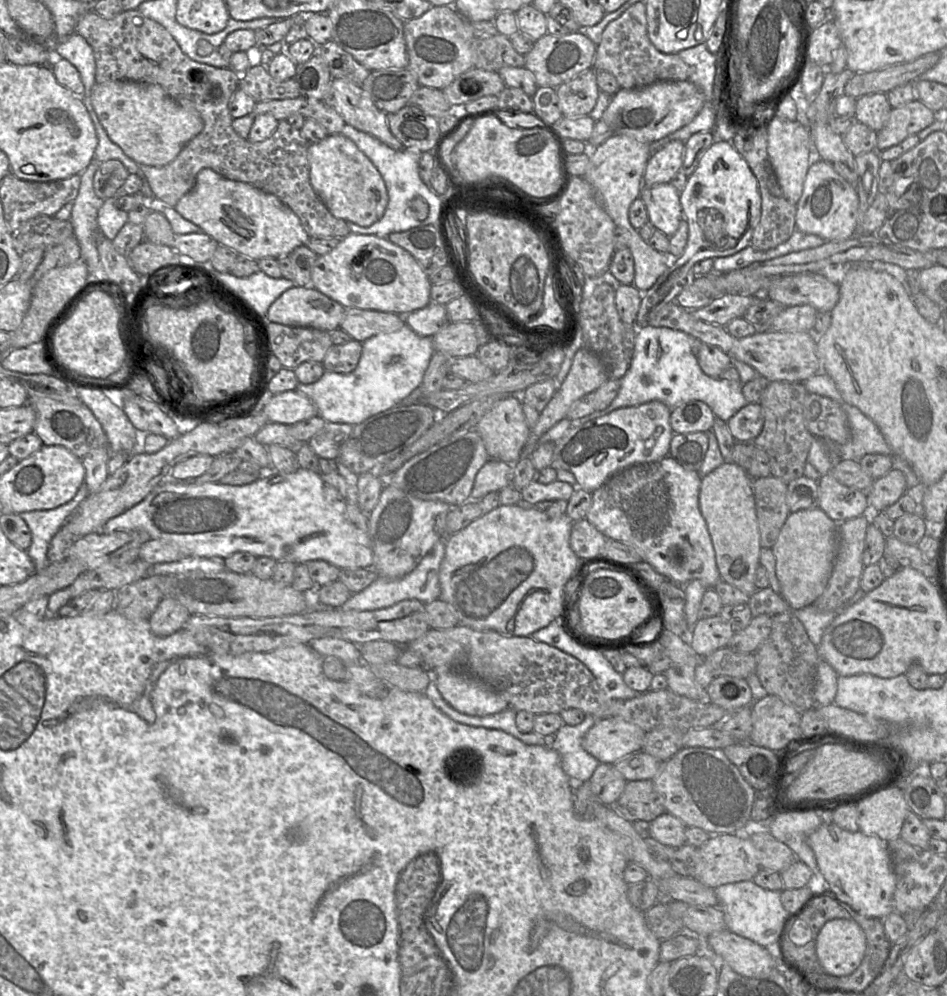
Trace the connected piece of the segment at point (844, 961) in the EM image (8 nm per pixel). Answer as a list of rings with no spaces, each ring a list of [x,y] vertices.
[[[833,919],[824,924],[816,942],[816,954],[824,972],[832,979],[846,979],[860,965],[866,951],[866,936],[850,919]]]

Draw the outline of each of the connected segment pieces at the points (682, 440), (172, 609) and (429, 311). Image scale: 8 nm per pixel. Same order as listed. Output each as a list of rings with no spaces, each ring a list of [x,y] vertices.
[[[691,432],[672,436],[669,455],[685,469],[699,471],[709,445],[706,432]]]
[[[164,597],[149,618],[151,631],[160,637],[169,636],[182,629],[190,616],[178,600]]]
[[[429,303],[408,314],[405,323],[418,335],[433,337],[449,323],[444,304]]]

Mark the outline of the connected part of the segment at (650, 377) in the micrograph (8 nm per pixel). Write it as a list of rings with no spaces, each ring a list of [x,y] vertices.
[[[644,326],[635,334],[634,349],[630,366],[620,379],[620,388],[615,399],[603,410],[595,411],[575,421],[564,418],[545,432],[539,444],[557,442],[571,428],[604,416],[613,410],[638,406],[650,401],[660,401],[671,410],[682,403],[700,400],[705,402],[716,417],[727,422],[741,408],[748,404],[743,393],[741,381],[712,378],[706,375],[692,352],[691,338],[679,330],[667,327]]]

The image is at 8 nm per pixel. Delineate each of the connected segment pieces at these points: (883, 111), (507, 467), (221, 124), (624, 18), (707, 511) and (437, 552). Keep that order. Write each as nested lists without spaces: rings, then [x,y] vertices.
[[[871,93],[856,99],[856,119],[876,132],[885,126],[891,110],[885,93]]]
[[[489,458],[476,474],[470,500],[479,501],[489,492],[502,490],[511,484],[512,474],[513,464]]]
[[[138,9],[121,11],[113,18],[103,18],[96,12],[89,10],[79,17],[75,32],[83,36],[93,49],[96,62],[96,83],[129,80],[158,84],[179,105],[187,109],[195,109],[203,120],[203,130],[183,147],[172,162],[161,167],[139,165],[148,180],[153,197],[174,207],[181,197],[193,189],[198,172],[209,168],[225,178],[251,184],[275,195],[298,216],[302,227],[310,238],[335,237],[342,239],[351,233],[347,222],[334,217],[329,212],[310,183],[308,147],[312,143],[302,137],[300,130],[292,127],[287,120],[281,120],[269,138],[257,143],[240,137],[234,131],[229,103],[234,92],[239,88],[240,74],[232,68],[214,67],[192,60],[181,50],[174,37],[164,26],[144,16]]]
[[[644,1],[634,3],[605,27],[596,48],[593,68],[613,74],[624,89],[645,87],[657,81],[685,81],[695,71],[695,67],[686,64],[678,54],[662,53],[652,44],[647,32]]]
[[[725,462],[701,479],[699,493],[699,507],[712,539],[721,579],[748,596],[758,590],[755,576],[762,548],[752,481],[742,467]]]
[[[441,538],[410,573],[400,578],[388,578],[378,575],[368,587],[360,592],[351,594],[349,599],[339,608],[343,610],[371,611],[393,606],[406,599],[416,599],[425,605],[435,601],[441,594],[439,570],[444,554],[445,539]]]

